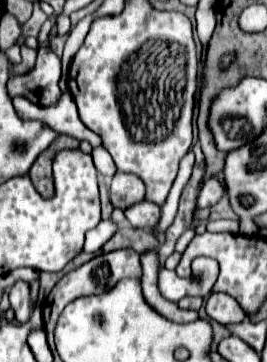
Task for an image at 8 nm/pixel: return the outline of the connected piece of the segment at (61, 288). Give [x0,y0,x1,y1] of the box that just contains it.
[44,248,142,346]

